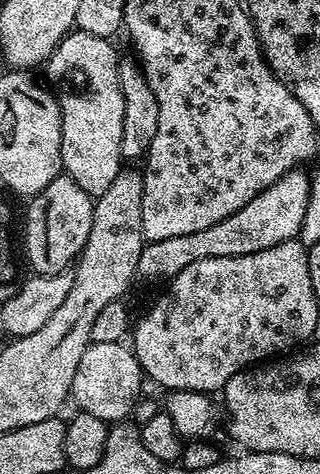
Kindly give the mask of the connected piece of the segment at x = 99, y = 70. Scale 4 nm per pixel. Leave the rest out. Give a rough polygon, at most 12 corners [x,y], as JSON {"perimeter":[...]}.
{"perimeter":[[68,32],[43,71],[60,97],[61,166],[101,196],[123,167],[119,53]]}

